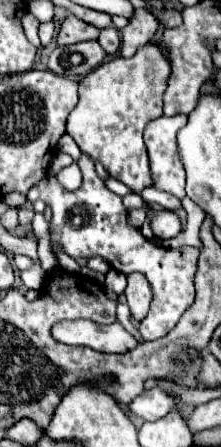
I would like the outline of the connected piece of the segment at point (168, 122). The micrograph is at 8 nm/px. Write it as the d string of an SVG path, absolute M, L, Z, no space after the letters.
M160 116L150 120L144 128L144 142L150 156L150 168L154 178L154 188L172 192L184 198L184 166L176 150L176 132L186 124L186 116Z

